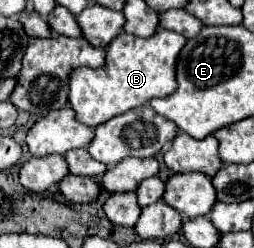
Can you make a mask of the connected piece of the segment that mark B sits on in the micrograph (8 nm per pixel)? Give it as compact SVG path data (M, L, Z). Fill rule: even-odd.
M158 29L152 37L140 39L120 33L106 47L106 63L100 69L80 67L70 73L68 101L76 119L88 127L98 127L110 117L122 115L134 107L148 103L154 97L168 97L176 89L176 57L186 39L176 31Z

